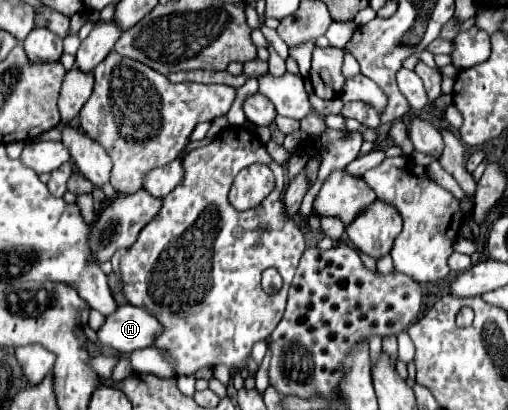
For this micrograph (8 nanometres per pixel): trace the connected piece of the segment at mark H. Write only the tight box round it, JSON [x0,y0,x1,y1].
[97,304,163,352]

